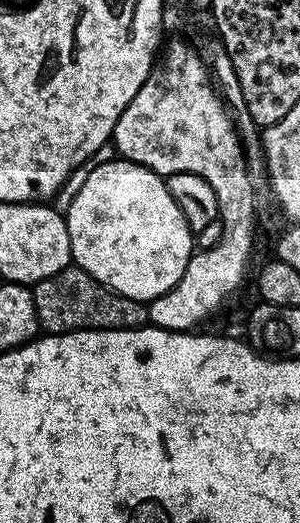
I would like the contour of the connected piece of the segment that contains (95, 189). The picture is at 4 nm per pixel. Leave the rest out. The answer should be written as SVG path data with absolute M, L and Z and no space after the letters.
M115 159L108 163L102 163L94 170L87 172L84 177L86 178L83 179L78 194L71 199L70 206L64 209L73 264L77 268L83 269L88 275L95 277L100 284L116 290L120 295L128 295L128 299L149 303L155 301L160 295L164 295L172 287L176 287L176 283L180 283L191 257L196 252L196 235L188 227L188 219L184 217L184 211L180 211L180 207L176 205L176 199L172 199L172 195L168 193L164 178L158 173L153 173L148 167L137 165L125 159Z

